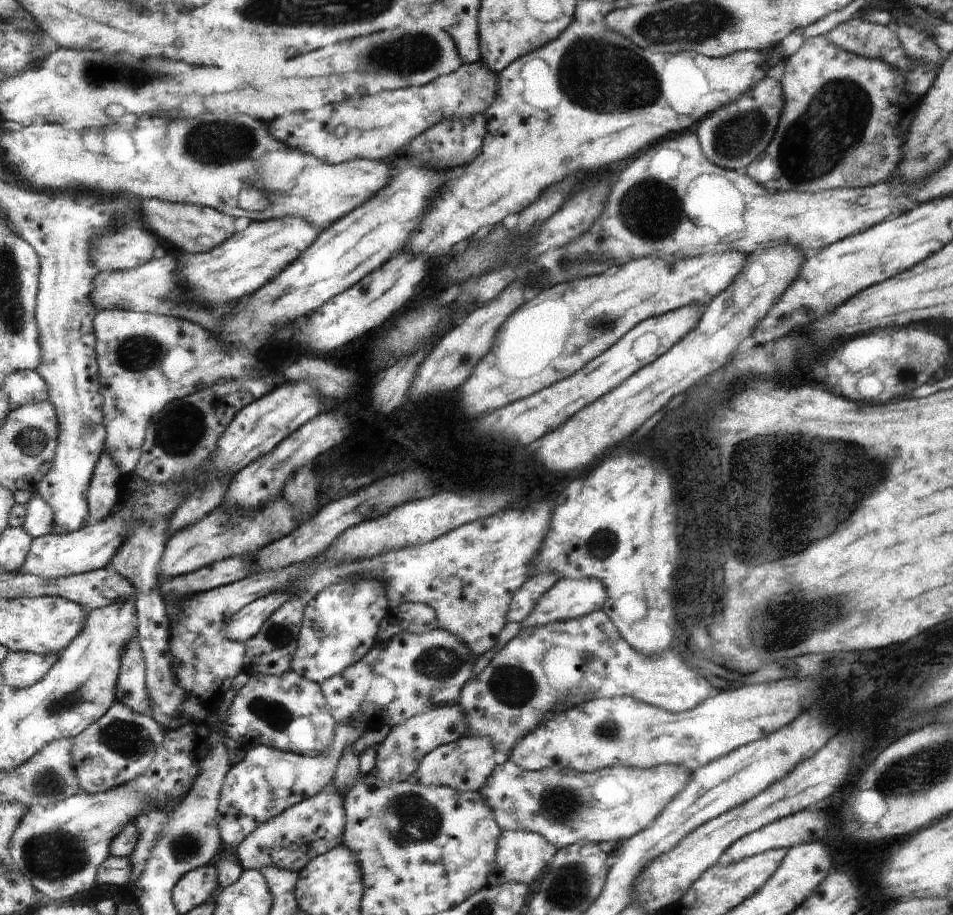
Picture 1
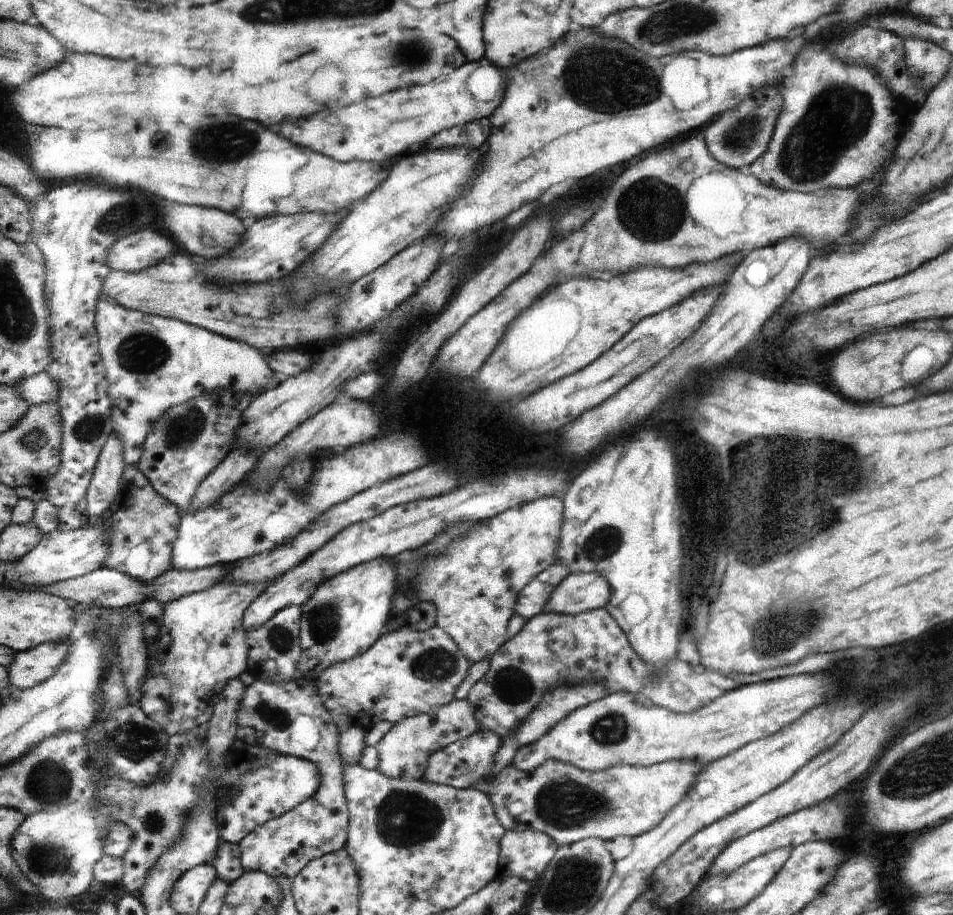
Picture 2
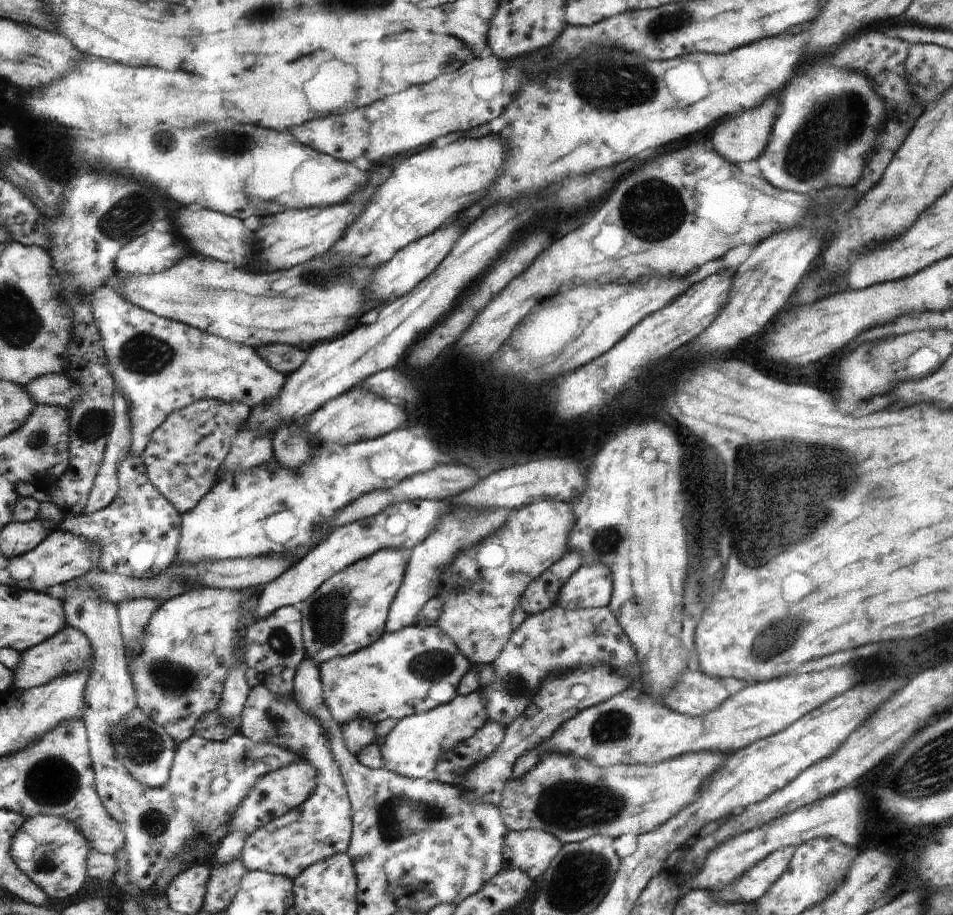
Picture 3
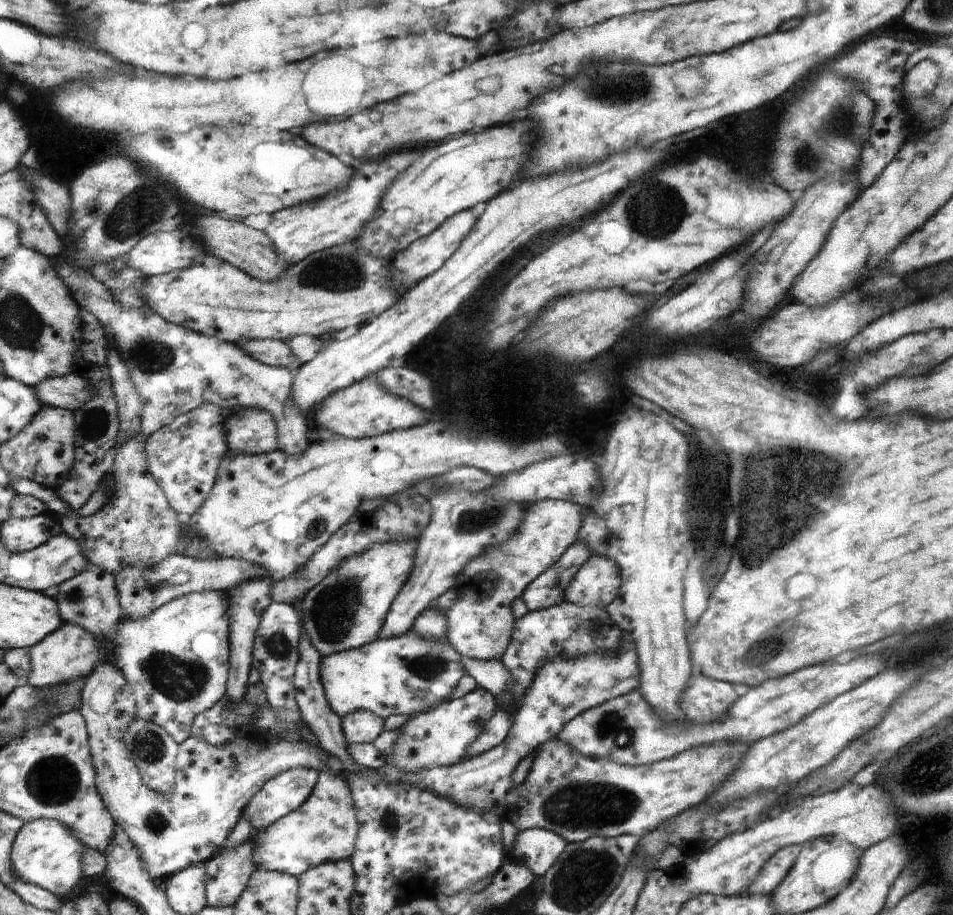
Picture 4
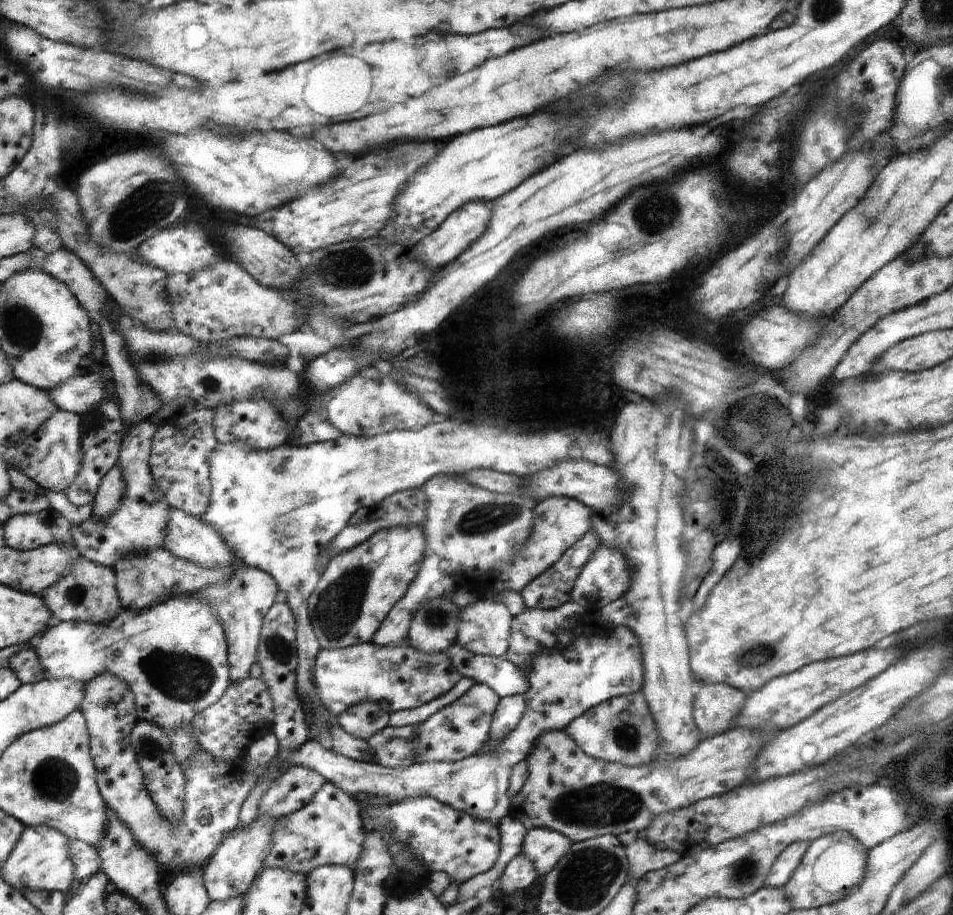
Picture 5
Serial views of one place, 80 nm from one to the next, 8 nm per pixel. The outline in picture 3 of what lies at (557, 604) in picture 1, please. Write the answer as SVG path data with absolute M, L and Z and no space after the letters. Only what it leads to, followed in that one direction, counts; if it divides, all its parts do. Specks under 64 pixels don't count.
M582 565L561 588L556 604L565 609L608 607L614 592L614 579L608 566Z

